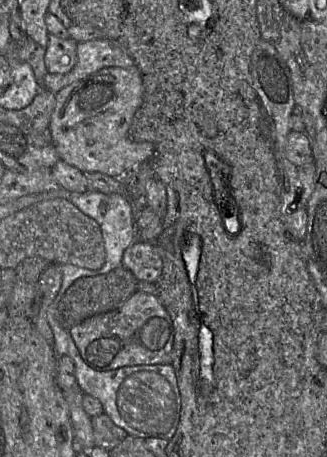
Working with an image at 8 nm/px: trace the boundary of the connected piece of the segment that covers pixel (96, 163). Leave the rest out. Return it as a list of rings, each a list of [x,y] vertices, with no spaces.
[[[133,65],[128,68],[121,67],[108,67],[103,68],[100,71],[72,83],[69,86],[64,87],[56,93],[56,104],[50,120],[50,132],[56,151],[62,161],[78,168],[83,173],[98,172],[103,173],[114,178],[121,178],[129,170],[133,169],[137,165],[149,161],[155,154],[155,146],[150,142],[134,142],[128,137],[128,130],[132,123],[133,117],[137,109],[141,106],[143,101],[144,86],[142,81],[142,75],[139,68]]]

